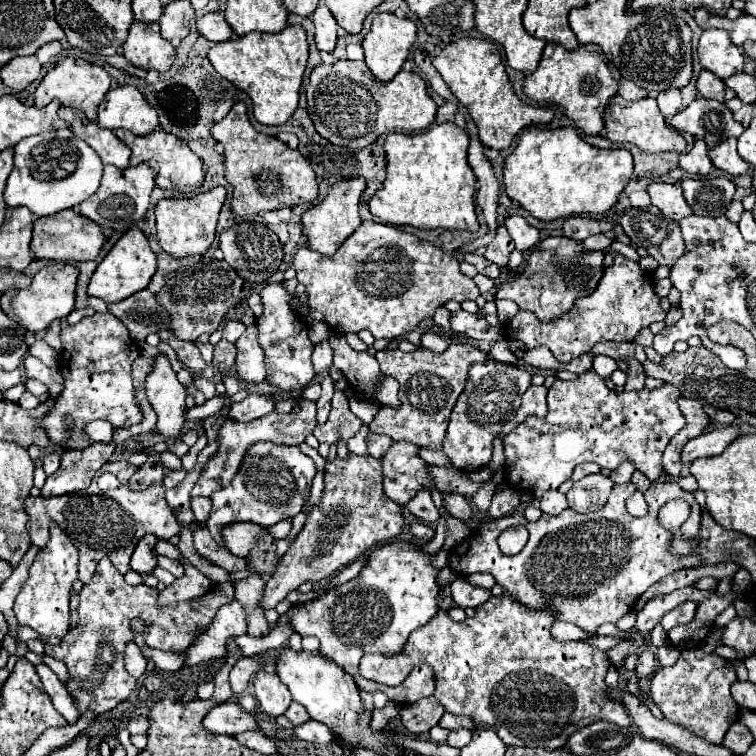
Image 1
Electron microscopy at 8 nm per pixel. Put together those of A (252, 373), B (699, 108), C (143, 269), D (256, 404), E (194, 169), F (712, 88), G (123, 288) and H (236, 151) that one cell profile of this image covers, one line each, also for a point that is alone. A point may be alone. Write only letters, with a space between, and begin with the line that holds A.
A
B
C G
D
E
F
H

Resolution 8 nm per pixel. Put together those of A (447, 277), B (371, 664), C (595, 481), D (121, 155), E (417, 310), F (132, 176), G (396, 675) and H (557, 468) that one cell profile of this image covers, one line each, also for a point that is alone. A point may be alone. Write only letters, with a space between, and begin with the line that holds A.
A E
B G
C
D
F
H

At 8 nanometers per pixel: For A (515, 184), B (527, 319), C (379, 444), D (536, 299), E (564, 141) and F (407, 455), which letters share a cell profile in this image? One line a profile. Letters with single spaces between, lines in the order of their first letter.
A E
B
C
D
F

